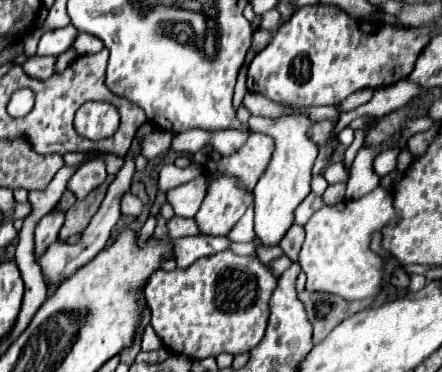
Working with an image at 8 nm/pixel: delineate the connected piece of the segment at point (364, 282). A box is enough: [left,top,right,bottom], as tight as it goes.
[299,194,395,300]

